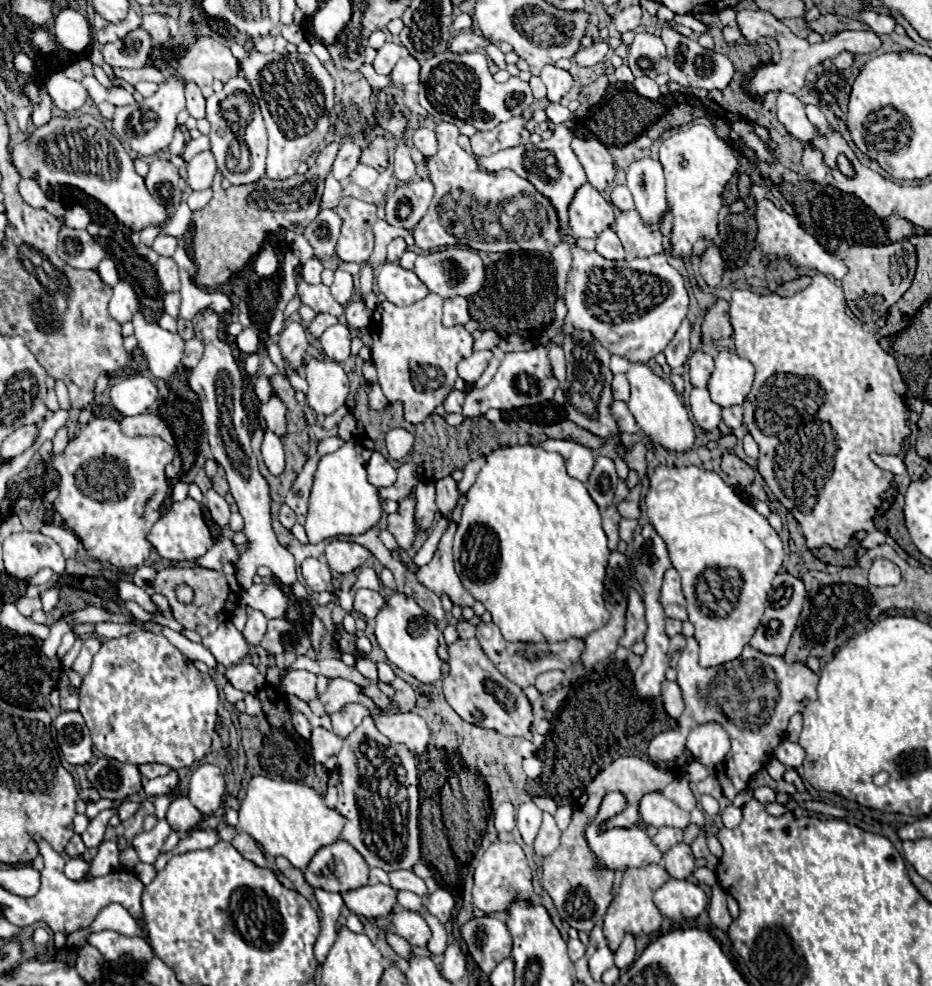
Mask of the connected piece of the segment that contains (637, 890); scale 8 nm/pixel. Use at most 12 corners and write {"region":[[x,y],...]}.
{"region":[[662,865],[628,867],[604,916],[612,951],[626,933],[654,933],[652,893],[670,879]]}

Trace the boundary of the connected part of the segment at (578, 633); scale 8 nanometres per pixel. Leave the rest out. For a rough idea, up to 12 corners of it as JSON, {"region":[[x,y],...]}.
{"region":[[538,445],[494,449],[454,535],[508,641],[608,621],[606,535]]}

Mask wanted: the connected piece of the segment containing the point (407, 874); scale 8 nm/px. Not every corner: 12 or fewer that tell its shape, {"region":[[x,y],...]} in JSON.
{"region":[[414,871],[390,873],[390,885],[398,891],[428,895],[426,883]]}

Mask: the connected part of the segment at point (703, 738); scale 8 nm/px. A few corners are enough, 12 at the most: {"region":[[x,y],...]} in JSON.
{"region":[[700,723],[686,747],[696,761],[714,767],[730,739],[720,723]]}

